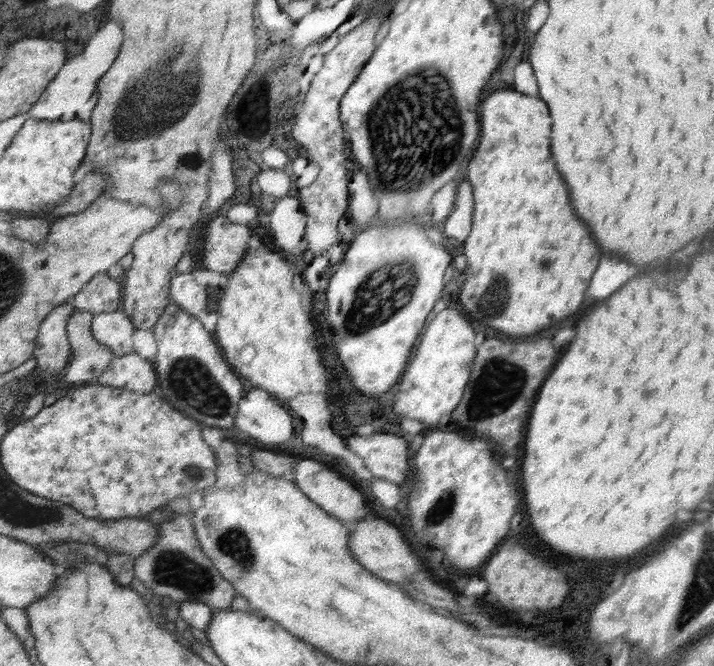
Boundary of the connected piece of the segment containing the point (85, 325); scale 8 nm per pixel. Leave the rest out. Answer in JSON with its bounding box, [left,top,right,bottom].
[62,310,117,386]

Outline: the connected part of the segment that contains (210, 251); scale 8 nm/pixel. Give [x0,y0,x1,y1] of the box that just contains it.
[200,215,250,274]

